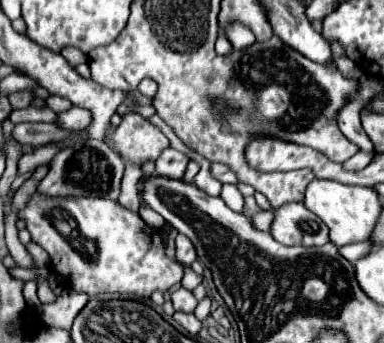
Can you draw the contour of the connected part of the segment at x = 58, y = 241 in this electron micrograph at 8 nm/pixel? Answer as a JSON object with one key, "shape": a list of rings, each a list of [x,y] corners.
{"shape":[[[35,192],[17,218],[25,222],[31,240],[51,256],[51,268],[91,298],[141,300],[153,290],[165,292],[183,278],[183,268],[169,260],[163,248],[153,248],[155,230],[119,202],[93,196],[49,198]]]}

